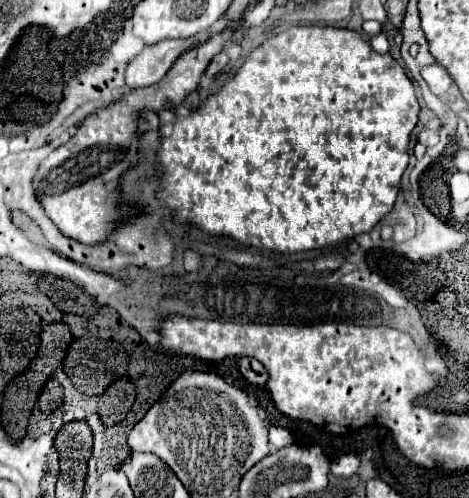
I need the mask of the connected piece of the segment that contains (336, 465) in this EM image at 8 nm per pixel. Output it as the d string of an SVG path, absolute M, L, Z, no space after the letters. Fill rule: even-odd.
M348 453L348 455L342 455L340 459L336 459L332 463L332 469L330 471L336 477L346 477L348 479L348 477L356 475L358 469L360 469L360 457L356 453Z

